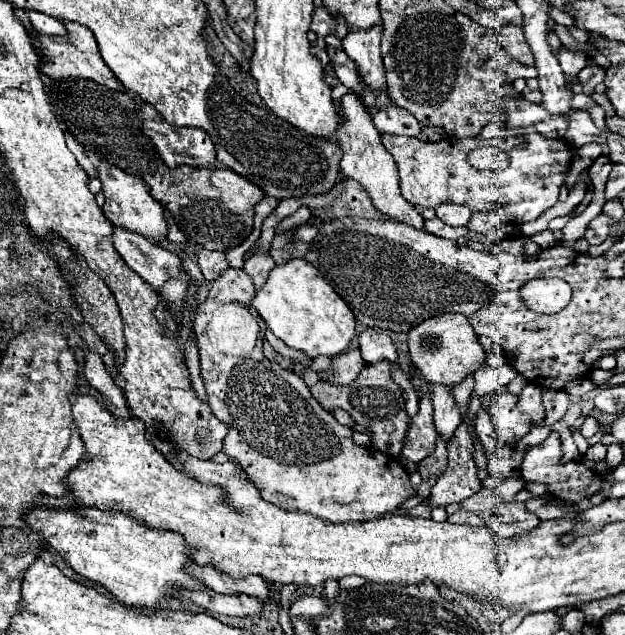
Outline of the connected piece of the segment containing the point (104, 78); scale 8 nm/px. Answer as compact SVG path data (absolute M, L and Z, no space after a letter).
M64 21L66 29L68 29L68 37L46 37L46 35L38 35L36 39L30 35L32 45L36 45L36 41L40 41L40 47L44 51L44 61L40 65L42 73L50 75L52 79L84 79L84 81L94 81L96 85L106 85L108 89L122 89L124 93L128 93L128 89L114 77L114 73L110 73L108 65L102 61L100 53L98 53L98 45L96 45L96 37L90 33L90 29L86 29L84 25L78 23L70 23Z

